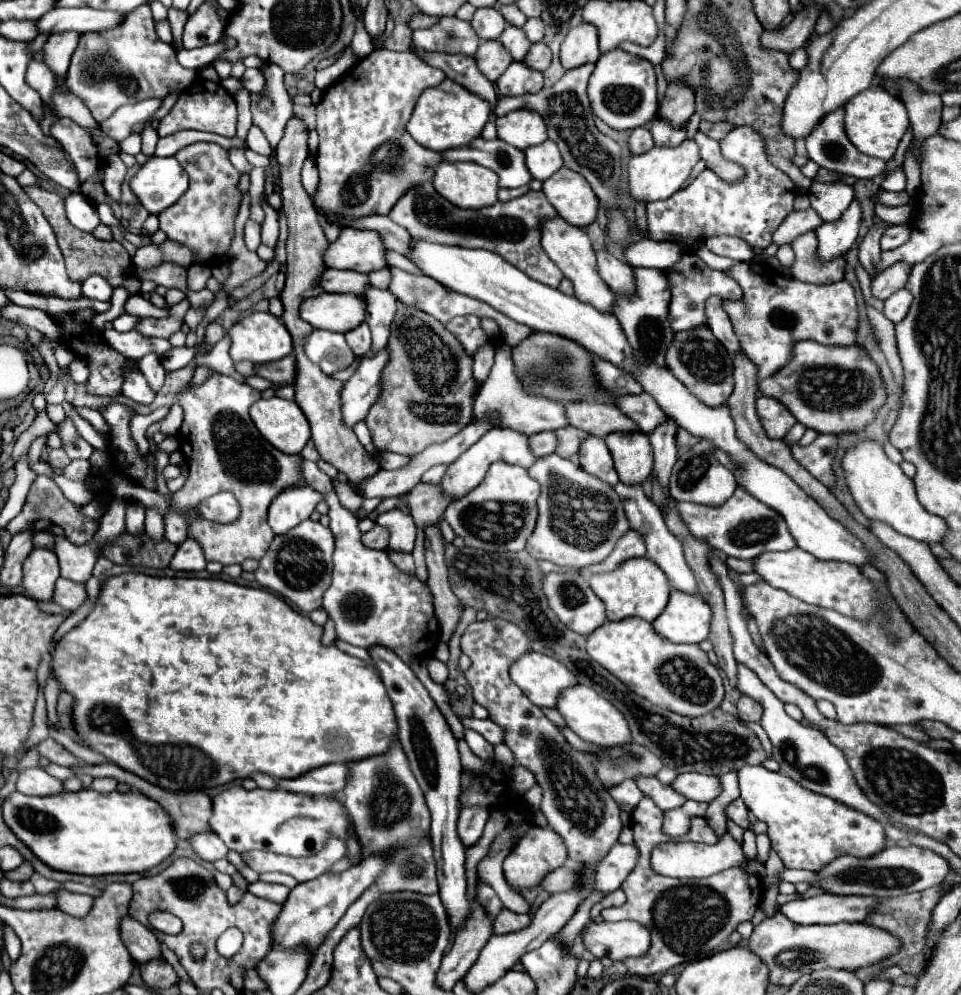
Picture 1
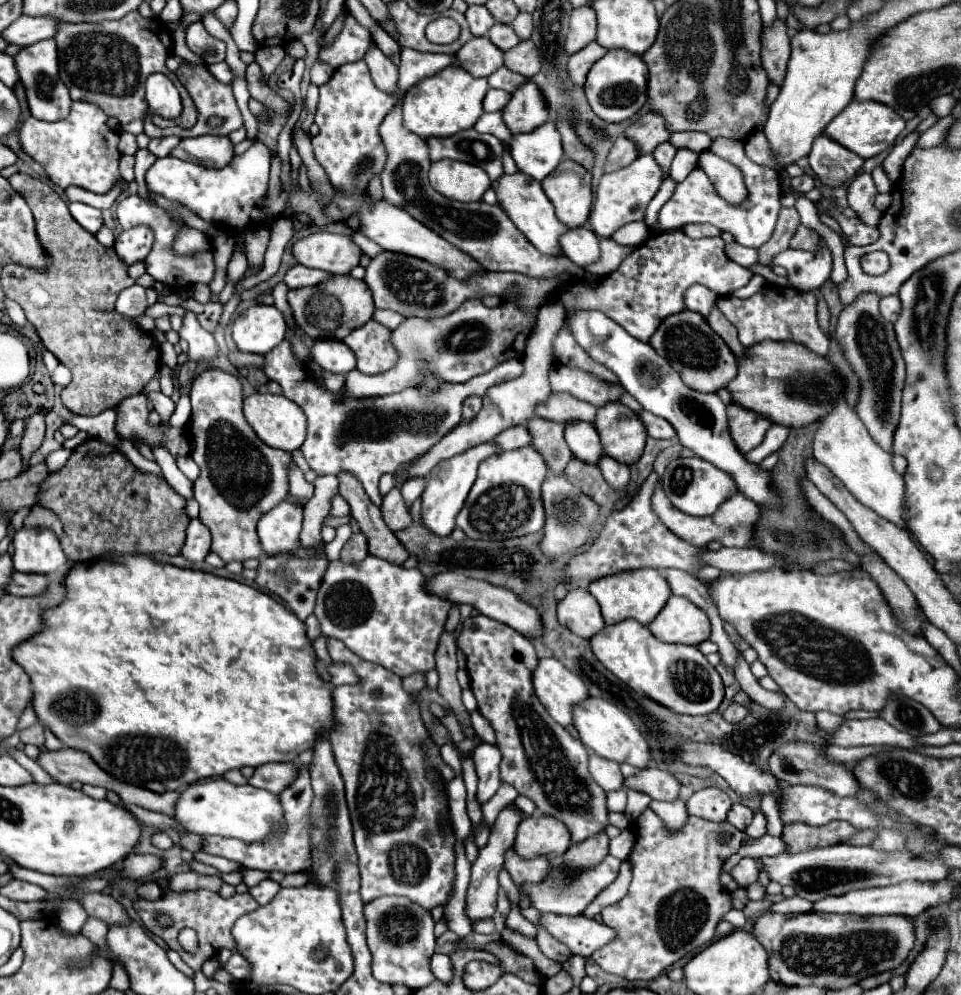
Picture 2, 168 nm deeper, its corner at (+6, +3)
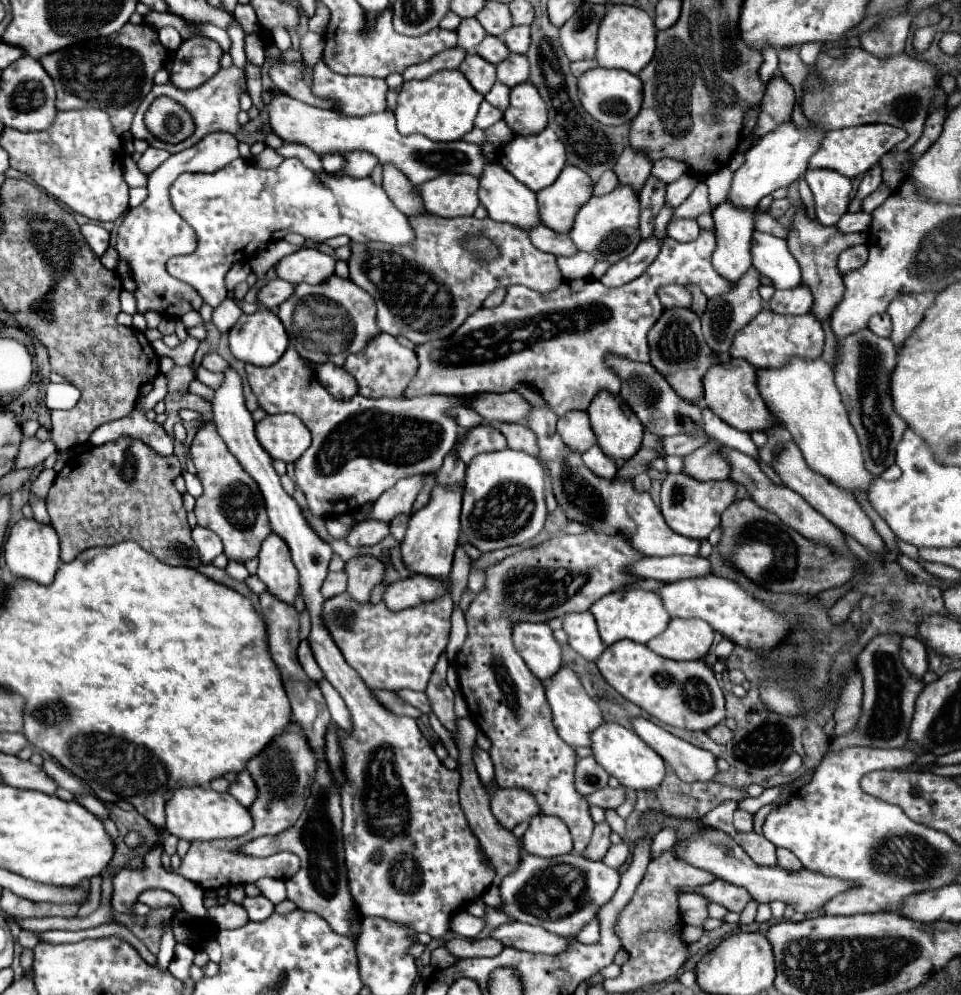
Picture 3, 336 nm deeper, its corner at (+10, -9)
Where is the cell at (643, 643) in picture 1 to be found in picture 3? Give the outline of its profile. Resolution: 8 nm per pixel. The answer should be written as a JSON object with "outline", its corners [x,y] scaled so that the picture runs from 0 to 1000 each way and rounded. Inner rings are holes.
{"outline":[[[648,642],[636,650],[630,650],[619,666],[642,696],[694,729],[719,735],[738,735],[755,722],[752,694],[740,670],[732,664],[692,662],[667,646]]]}

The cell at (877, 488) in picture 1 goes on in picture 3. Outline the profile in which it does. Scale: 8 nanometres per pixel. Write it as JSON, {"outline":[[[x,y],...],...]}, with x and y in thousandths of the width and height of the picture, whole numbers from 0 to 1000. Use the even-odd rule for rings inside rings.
{"outline":[[[825,361],[823,365],[819,365],[819,369],[813,371],[790,371],[788,387],[798,409],[825,437],[825,443],[834,451],[840,467],[858,481],[869,483],[873,491],[883,495],[898,493],[902,497],[911,479],[898,465],[896,445],[883,425],[883,417],[869,389],[867,371],[854,361]]]}

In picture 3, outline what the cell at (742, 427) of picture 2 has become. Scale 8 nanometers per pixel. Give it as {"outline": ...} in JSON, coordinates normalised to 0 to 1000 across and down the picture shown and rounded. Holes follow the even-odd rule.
{"outline":[[[738,441],[732,449],[723,451],[719,457],[713,459],[713,475],[727,481],[727,483],[752,483],[759,481],[761,465],[757,465],[754,455],[750,453],[752,447],[748,443]]]}

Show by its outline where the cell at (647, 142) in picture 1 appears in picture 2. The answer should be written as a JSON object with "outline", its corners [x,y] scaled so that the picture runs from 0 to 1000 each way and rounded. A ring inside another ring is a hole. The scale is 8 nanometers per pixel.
{"outline":[[[646,136],[644,140],[640,140],[640,144],[638,144],[638,148],[636,148],[627,172],[630,172],[630,174],[636,174],[636,172],[642,172],[642,170],[646,170],[646,168],[652,168],[657,162],[663,160],[663,156],[665,156],[663,146],[661,146],[659,142],[655,142],[652,138]]]}

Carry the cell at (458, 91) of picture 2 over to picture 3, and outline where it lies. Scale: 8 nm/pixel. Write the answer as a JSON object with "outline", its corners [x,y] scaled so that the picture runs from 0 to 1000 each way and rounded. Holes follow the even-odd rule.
{"outline":[[[459,71],[440,81],[421,81],[413,99],[413,132],[417,136],[442,136],[448,142],[478,142],[494,126],[494,116],[503,95],[496,93],[490,83],[473,71]]]}

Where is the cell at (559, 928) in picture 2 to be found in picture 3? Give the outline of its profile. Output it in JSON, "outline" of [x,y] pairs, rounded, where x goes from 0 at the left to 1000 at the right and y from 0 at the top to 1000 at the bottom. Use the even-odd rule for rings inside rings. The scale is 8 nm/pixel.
{"outline":[[[540,926],[517,932],[511,942],[519,944],[525,952],[536,952],[553,958],[569,958],[569,960],[584,960],[596,946],[596,942],[573,940],[573,936],[565,936],[565,932]]]}

